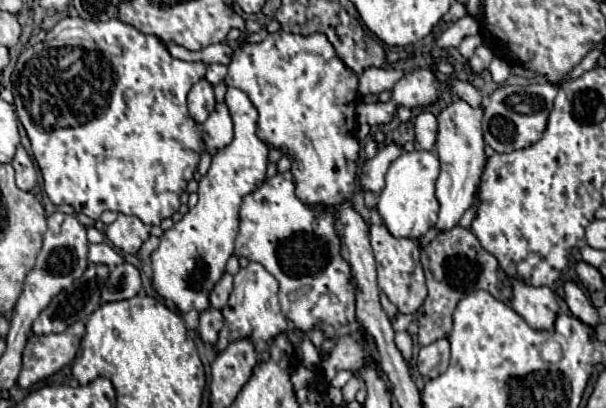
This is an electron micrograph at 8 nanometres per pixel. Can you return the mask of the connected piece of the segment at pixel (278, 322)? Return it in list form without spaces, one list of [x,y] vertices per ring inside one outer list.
[[[251,261],[247,267],[241,267],[239,273],[235,275],[235,283],[233,283],[233,293],[229,297],[227,307],[221,311],[225,317],[225,327],[219,333],[219,341],[215,345],[215,351],[219,353],[221,349],[225,349],[227,343],[241,339],[241,337],[251,337],[253,343],[257,345],[257,351],[261,353],[261,359],[269,357],[269,341],[287,329],[287,319],[281,313],[279,301],[277,301],[277,281],[271,273],[267,273],[267,269],[255,261]]]

